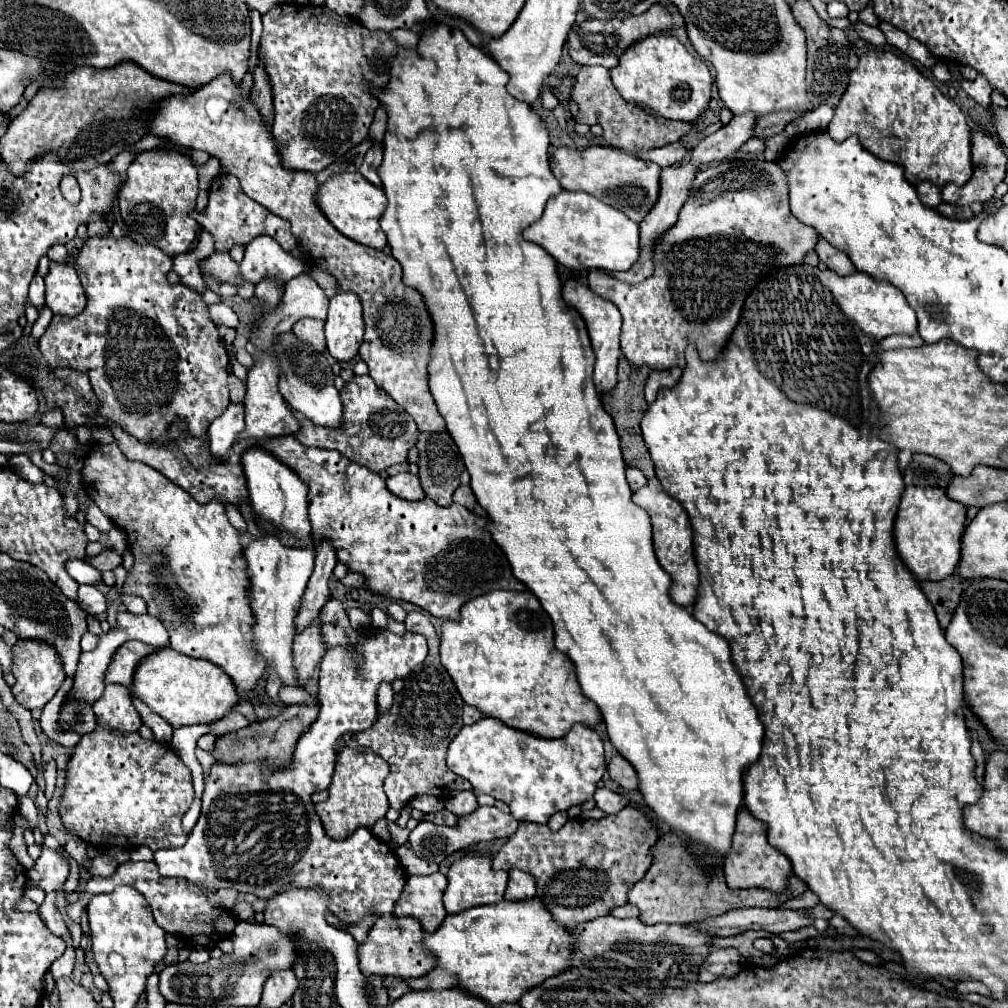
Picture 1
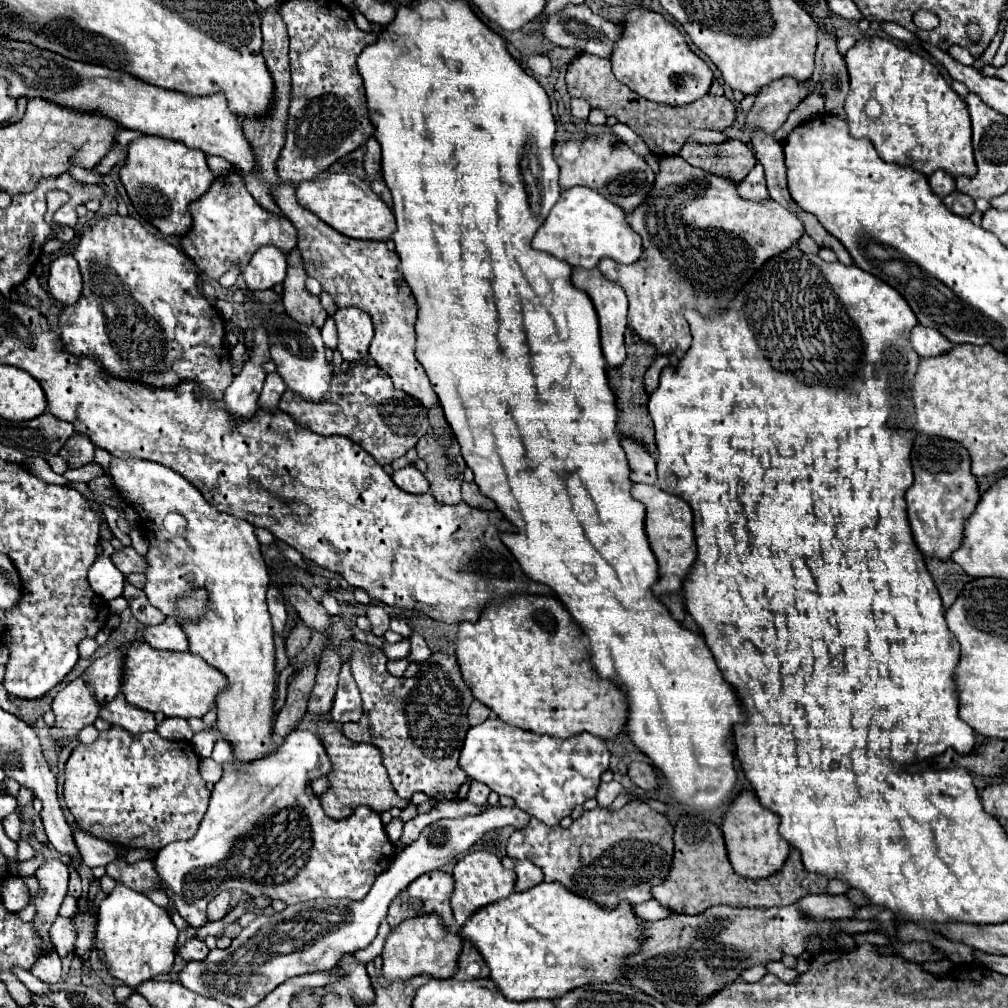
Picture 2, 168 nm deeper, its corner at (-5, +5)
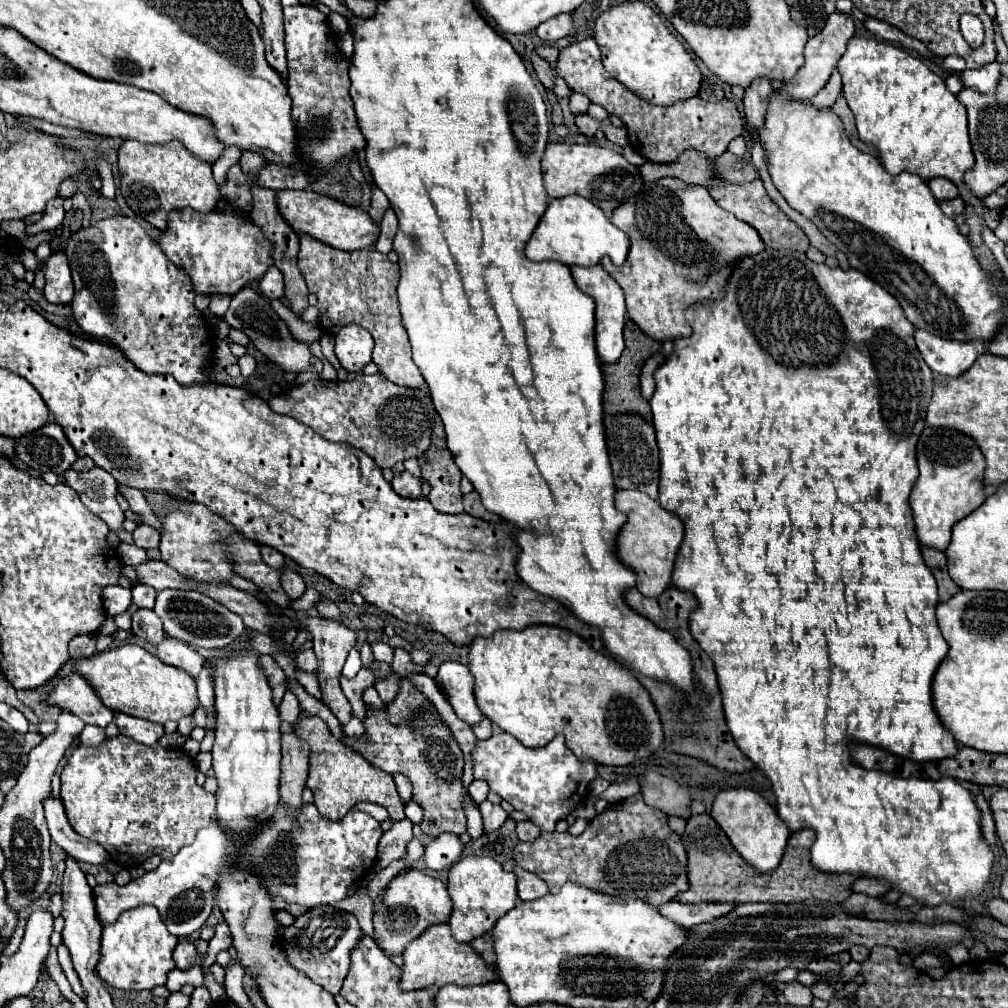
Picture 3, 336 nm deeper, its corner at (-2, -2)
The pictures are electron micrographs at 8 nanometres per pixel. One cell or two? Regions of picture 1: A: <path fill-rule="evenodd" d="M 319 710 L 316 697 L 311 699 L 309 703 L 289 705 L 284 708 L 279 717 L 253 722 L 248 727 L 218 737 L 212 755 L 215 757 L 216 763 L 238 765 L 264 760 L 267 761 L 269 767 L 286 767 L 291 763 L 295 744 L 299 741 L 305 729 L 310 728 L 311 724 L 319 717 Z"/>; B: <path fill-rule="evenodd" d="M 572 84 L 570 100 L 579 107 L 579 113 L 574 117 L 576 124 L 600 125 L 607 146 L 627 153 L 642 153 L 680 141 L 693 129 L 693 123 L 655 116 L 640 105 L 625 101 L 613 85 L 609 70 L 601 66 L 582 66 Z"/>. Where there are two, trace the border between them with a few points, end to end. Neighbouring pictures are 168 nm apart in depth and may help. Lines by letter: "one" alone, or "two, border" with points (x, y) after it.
A: one
B: one

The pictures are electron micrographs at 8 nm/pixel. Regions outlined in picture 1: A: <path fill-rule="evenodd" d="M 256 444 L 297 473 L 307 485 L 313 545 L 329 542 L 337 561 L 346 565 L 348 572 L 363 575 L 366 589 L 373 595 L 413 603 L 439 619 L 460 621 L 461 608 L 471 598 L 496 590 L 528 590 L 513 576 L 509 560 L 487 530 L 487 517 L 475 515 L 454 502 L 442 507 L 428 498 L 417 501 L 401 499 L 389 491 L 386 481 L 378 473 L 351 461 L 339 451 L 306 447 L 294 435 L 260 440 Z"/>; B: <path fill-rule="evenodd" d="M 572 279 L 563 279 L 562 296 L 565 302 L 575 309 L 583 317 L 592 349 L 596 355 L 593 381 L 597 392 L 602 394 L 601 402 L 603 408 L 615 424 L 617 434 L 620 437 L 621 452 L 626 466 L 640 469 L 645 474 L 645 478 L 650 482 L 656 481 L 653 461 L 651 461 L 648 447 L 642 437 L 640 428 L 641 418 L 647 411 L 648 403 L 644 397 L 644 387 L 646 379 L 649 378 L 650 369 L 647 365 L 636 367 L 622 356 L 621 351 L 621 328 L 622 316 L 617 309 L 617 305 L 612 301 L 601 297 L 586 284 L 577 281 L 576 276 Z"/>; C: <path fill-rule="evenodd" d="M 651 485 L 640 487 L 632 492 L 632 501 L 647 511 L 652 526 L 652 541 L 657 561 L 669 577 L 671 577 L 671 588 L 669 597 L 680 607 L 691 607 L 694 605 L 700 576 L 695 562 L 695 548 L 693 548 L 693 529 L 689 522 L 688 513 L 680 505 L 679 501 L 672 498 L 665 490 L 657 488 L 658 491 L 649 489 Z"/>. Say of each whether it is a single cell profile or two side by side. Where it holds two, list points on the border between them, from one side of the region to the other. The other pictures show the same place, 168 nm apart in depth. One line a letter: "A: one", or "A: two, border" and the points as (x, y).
A: one
B: two, border (621, 355), (617, 363), (616, 382), (609, 390), (602, 394)
C: one

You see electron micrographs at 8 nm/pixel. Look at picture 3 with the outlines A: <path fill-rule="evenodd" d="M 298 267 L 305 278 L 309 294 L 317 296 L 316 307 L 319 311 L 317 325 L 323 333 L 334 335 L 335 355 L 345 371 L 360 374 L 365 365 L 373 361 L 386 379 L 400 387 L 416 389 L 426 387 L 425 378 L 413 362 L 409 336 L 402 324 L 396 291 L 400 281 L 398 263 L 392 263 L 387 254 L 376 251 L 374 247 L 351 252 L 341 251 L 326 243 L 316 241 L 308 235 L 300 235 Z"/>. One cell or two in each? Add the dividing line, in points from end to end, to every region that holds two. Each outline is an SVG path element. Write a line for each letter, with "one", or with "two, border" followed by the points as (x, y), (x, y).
A: two, border (334, 336), (346, 324), (359, 324), (368, 332), (373, 340), (372, 360)

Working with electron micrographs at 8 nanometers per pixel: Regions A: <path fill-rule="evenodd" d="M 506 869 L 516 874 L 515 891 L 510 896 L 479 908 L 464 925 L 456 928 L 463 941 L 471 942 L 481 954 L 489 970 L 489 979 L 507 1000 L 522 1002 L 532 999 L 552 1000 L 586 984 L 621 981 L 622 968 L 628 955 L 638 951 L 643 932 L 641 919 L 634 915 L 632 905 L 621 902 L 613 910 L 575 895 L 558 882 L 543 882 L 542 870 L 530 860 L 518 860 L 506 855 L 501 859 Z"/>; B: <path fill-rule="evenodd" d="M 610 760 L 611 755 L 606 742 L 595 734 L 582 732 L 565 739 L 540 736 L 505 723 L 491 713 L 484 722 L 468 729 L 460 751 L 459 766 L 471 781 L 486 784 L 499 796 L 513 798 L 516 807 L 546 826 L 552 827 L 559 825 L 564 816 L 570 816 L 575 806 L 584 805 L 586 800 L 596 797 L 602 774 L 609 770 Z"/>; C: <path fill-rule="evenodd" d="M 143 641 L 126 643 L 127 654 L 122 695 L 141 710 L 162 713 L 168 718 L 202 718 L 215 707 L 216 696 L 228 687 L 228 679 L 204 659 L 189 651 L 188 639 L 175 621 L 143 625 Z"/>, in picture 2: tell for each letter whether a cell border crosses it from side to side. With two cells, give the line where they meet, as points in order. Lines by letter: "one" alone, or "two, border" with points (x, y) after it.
A: two, border (542, 881), (523, 891), (514, 891)
B: one
C: two, border (143, 641), (157, 649), (188, 651)

